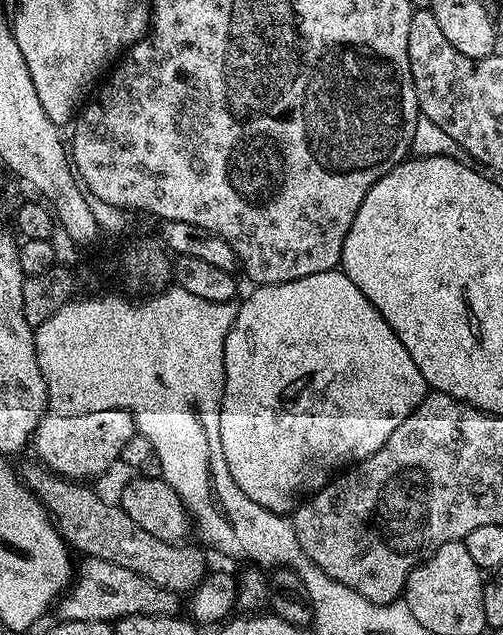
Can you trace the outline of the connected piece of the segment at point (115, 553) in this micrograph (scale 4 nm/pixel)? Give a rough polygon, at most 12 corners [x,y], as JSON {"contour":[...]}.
{"contour":[[39,460],[20,480],[77,554],[187,594],[203,548],[142,531]]}

